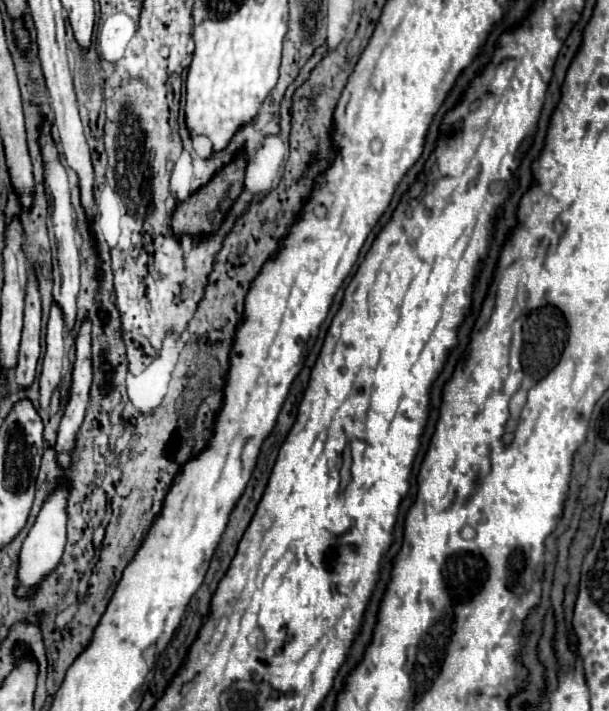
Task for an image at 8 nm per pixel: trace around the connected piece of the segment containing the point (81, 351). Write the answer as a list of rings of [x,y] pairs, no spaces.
[[[85,319],[79,327],[75,339],[75,363],[71,373],[71,391],[69,401],[59,425],[57,437],[57,461],[61,467],[69,467],[71,449],[75,447],[75,435],[83,423],[85,409],[89,405],[89,387],[91,387],[91,321]]]

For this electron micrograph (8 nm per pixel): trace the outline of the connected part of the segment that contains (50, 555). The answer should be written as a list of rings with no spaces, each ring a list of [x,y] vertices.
[[[59,487],[49,495],[41,513],[37,515],[35,525],[31,527],[29,535],[23,541],[21,555],[19,555],[21,563],[19,563],[19,587],[17,587],[17,595],[21,595],[21,597],[27,595],[61,561],[63,547],[67,541],[67,495],[69,495],[67,487]]]

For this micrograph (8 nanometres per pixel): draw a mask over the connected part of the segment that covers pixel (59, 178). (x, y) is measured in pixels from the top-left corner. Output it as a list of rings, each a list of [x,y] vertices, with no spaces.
[[[43,121],[41,135],[39,135],[41,155],[43,155],[43,169],[45,169],[45,195],[49,203],[47,213],[47,229],[49,229],[49,241],[51,241],[51,253],[53,253],[53,299],[61,305],[65,323],[69,327],[75,325],[77,315],[77,293],[79,293],[79,249],[77,249],[77,231],[73,221],[73,205],[69,195],[69,183],[67,173],[61,163],[61,153],[57,149],[57,143],[51,135],[51,123]]]

